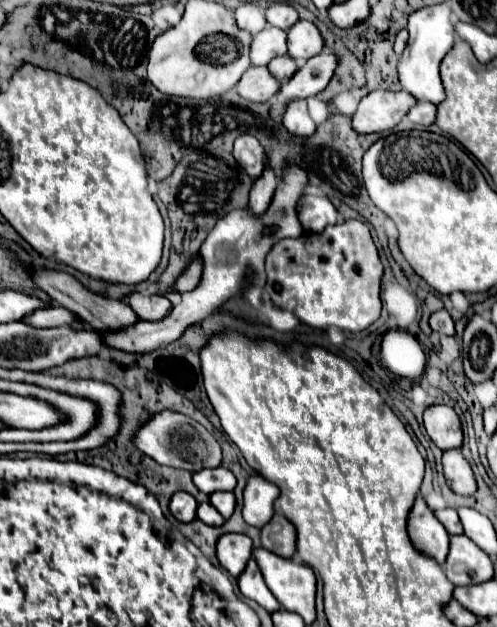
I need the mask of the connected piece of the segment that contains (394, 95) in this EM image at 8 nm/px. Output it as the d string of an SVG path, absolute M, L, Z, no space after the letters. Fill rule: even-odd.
M372 91L368 93L352 117L352 129L360 135L392 129L416 103L406 91Z

